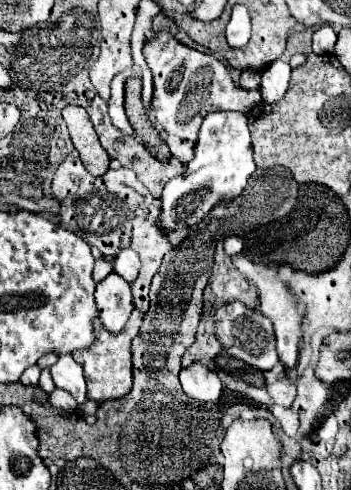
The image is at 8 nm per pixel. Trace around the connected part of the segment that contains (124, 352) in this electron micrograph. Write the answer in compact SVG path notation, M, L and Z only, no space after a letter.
M134 310L126 328L118 334L108 332L100 320L94 320L94 334L96 340L88 350L76 350L72 356L76 362L82 364L84 368L84 376L86 376L86 384L88 384L88 400L96 400L96 402L106 402L106 400L116 400L120 396L126 396L132 388L132 354L130 354L130 344L134 340L134 336L138 334L142 326L142 312Z

